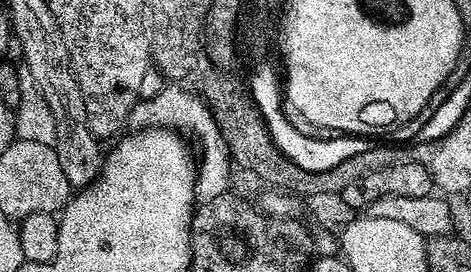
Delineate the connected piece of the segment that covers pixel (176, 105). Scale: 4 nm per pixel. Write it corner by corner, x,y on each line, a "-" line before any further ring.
169,84
169,89
156,93
152,98
137,101
132,108
131,124
136,127
171,127
183,131
193,142
200,144
198,149
198,172
196,174
196,195
201,202
214,199
229,192
232,181
234,162
228,153
226,139
219,130
212,106
199,92
191,93
188,89
179,89
179,84

